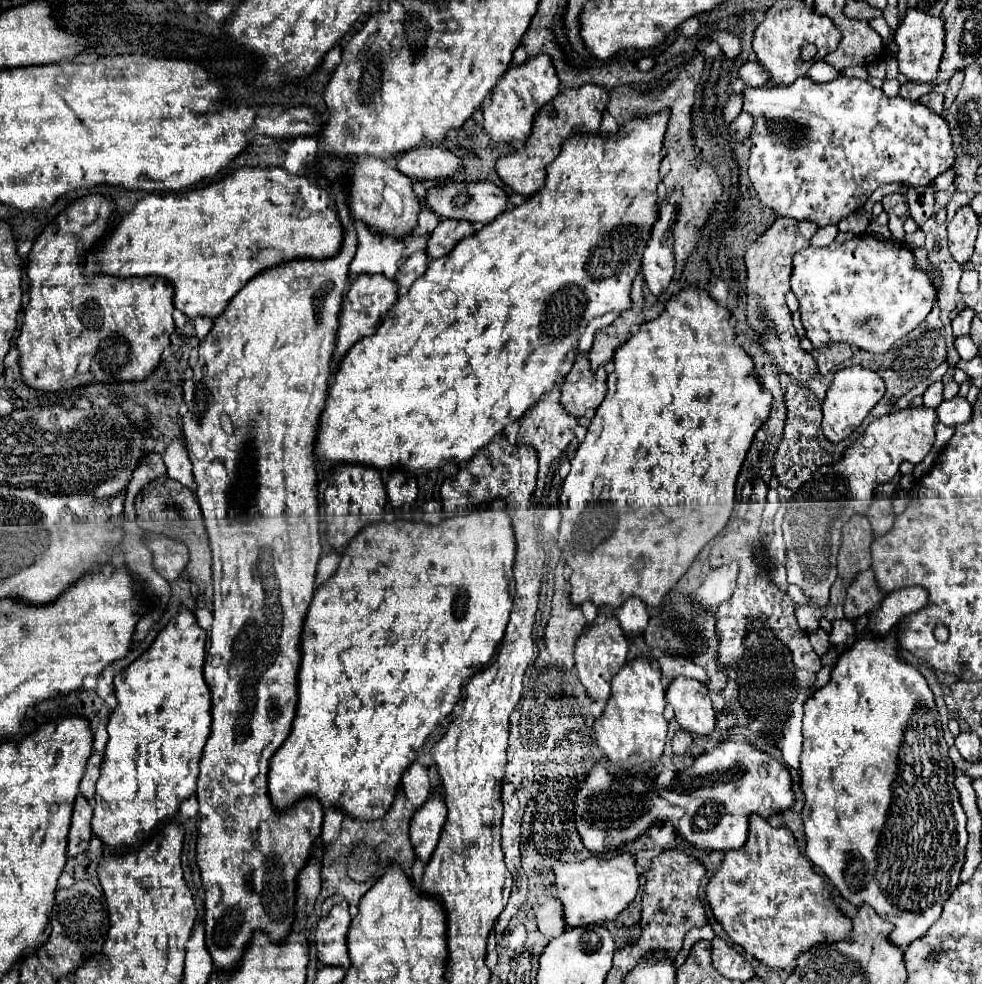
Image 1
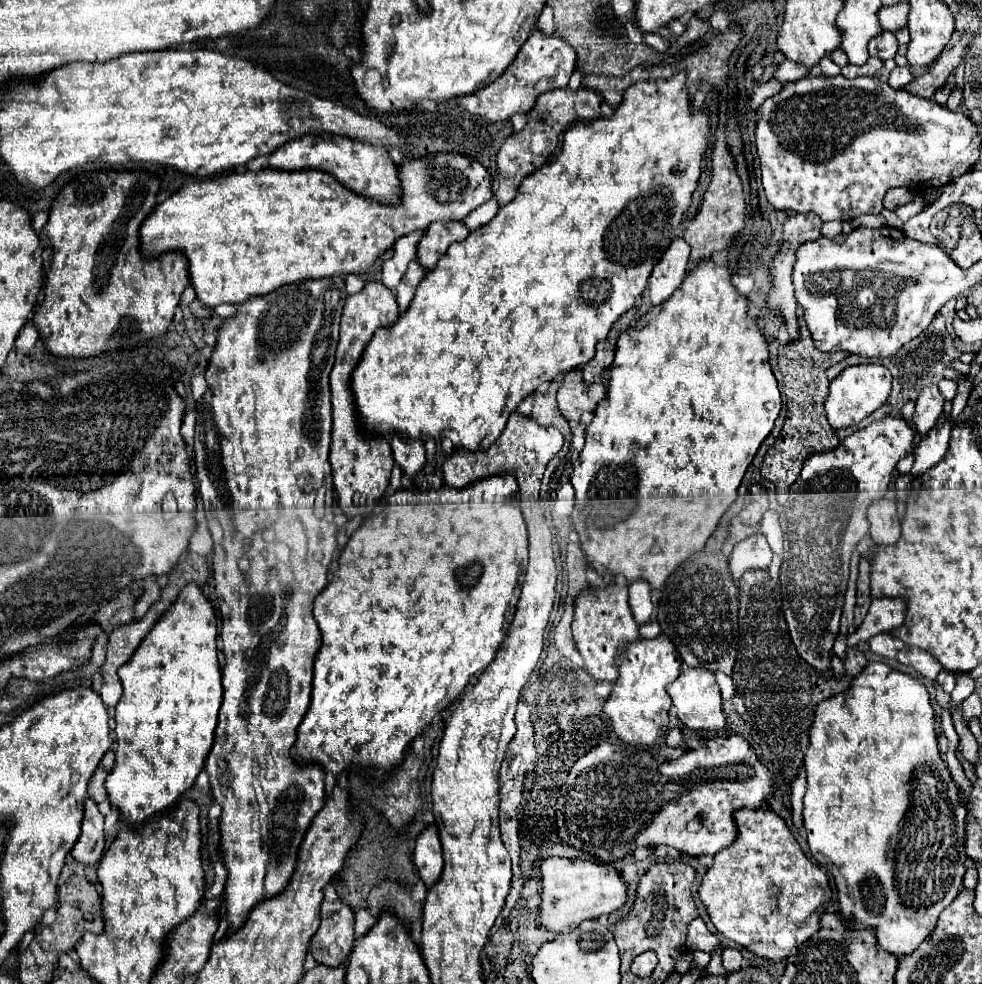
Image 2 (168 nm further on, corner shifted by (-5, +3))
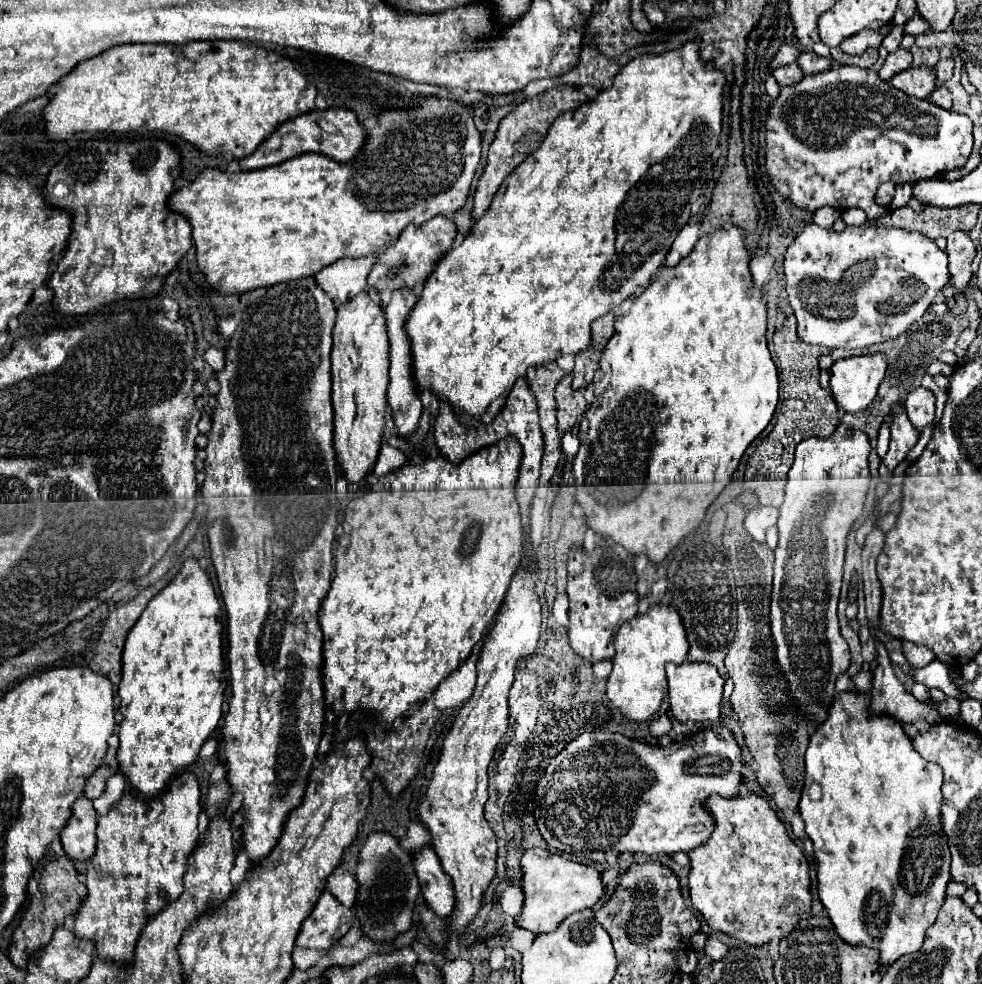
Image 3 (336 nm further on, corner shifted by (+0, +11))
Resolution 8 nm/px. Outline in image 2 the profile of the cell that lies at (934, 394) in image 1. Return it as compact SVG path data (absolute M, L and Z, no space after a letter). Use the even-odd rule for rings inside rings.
M929 385L919 393L915 401L915 413L913 413L913 423L919 435L929 433L929 429L937 425L937 419L943 413L943 403L945 399L937 389L937 385Z

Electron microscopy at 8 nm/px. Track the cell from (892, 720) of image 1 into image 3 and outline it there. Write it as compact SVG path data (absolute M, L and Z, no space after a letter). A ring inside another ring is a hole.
M844 691L838 695L838 699L832 703L828 717L824 723L820 723L816 727L816 731L810 735L810 743L808 743L808 751L806 751L806 783L802 789L802 799L800 799L800 815L806 823L806 835L812 839L814 843L814 857L818 863L818 895L822 905L828 911L830 921L834 923L838 935L848 941L850 945L868 945L872 949L880 951L880 963L882 967L894 963L900 955L906 953L914 953L922 947L924 941L924 933L930 925L934 925L938 911L944 903L946 897L946 885L952 879L950 877L950 847L946 841L946 835L942 831L942 769L940 765L934 765L926 759L920 757L918 751L914 751L912 745L912 737L904 731L904 723L900 723L898 719L886 715L886 713L878 713L872 715L868 713L868 703L870 703L870 691ZM816 783L822 789L822 797L820 801L810 801L808 797L808 789L810 785Z

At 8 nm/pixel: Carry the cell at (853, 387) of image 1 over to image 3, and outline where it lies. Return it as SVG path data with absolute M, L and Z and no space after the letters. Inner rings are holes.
M882 353L840 359L830 367L830 393L838 409L858 413L876 397L878 385L886 373L886 357Z

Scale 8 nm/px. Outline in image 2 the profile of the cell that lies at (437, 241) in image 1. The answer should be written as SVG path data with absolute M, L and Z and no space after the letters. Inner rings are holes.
M461 221L431 223L417 245L417 261L423 265L425 271L431 271L445 255L447 247L455 241L463 241L467 235L469 229Z

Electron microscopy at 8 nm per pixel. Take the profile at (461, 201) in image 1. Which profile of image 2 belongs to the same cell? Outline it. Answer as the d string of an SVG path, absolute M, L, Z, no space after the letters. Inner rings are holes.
M455 151L427 153L421 157L405 155L397 165L401 181L399 203L379 203L351 189L345 189L335 177L319 169L277 171L265 167L261 171L227 173L213 179L189 181L169 199L159 203L141 225L141 251L161 255L167 251L183 251L189 259L191 283L197 299L207 307L221 303L245 303L249 297L267 295L283 285L305 279L323 279L347 273L365 273L391 245L413 231L427 229L433 221L461 221L473 209L493 197L489 171L469 157Z

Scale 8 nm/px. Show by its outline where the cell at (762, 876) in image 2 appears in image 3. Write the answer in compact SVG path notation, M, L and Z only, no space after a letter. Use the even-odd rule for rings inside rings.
M714 795L708 799L708 809L716 819L714 835L694 851L690 851L690 899L692 907L702 913L706 923L734 939L762 947L772 939L786 939L800 921L800 915L812 907L810 865L802 849L790 839L784 823L778 819L770 803L758 795L726 799Z

